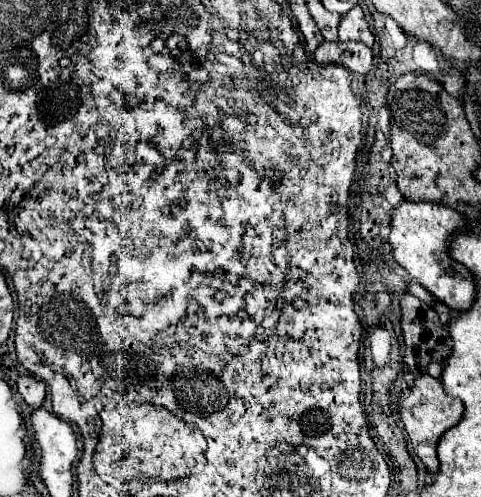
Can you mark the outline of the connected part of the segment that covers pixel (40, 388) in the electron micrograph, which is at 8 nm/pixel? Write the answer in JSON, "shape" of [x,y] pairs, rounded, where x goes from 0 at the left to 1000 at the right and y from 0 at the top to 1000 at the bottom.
{"shape":[[[48,757],[35,765],[35,785],[48,797],[48,805],[64,821],[81,821],[94,801],[94,773],[69,757]]]}

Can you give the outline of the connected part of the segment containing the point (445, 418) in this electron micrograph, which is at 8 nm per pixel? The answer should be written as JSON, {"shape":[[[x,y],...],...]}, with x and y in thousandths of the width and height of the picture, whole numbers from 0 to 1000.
{"shape":[[[879,753],[875,761],[863,765],[863,777],[850,793],[838,793],[830,805],[834,817],[834,849],[842,857],[842,869],[859,893],[863,913],[875,922],[875,930],[888,938],[888,946],[896,954],[904,954],[913,946],[913,922],[909,922],[909,893],[913,881],[942,861],[967,829],[967,817],[954,801],[942,801],[925,789],[917,765],[896,761],[892,753]]]}

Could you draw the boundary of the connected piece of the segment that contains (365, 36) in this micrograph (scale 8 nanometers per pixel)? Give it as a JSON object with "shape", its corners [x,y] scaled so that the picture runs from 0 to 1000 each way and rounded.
{"shape":[[[738,12],[734,20],[726,20],[709,48],[705,48],[705,80],[742,80],[742,85],[755,85],[759,93],[775,93],[775,68],[755,36],[755,20],[746,12]]]}

